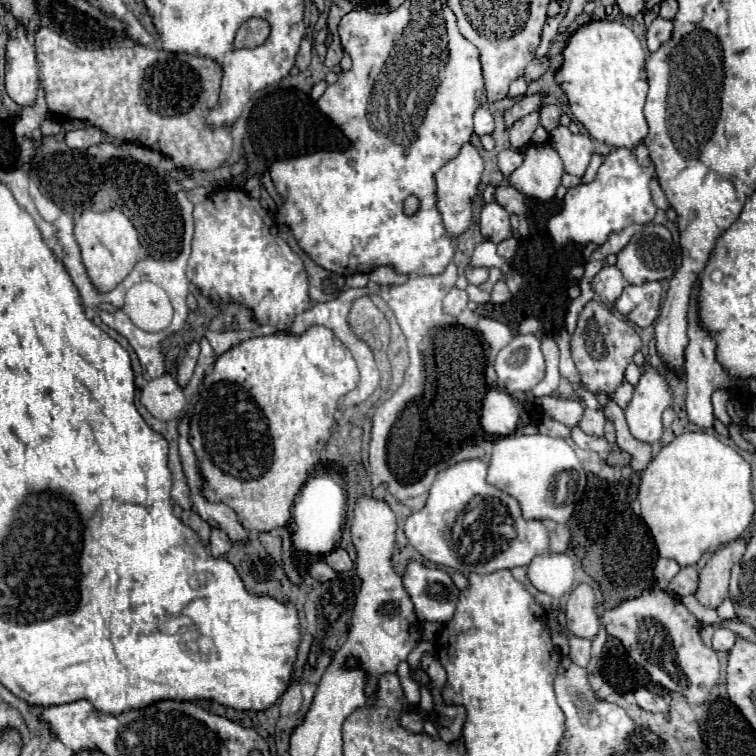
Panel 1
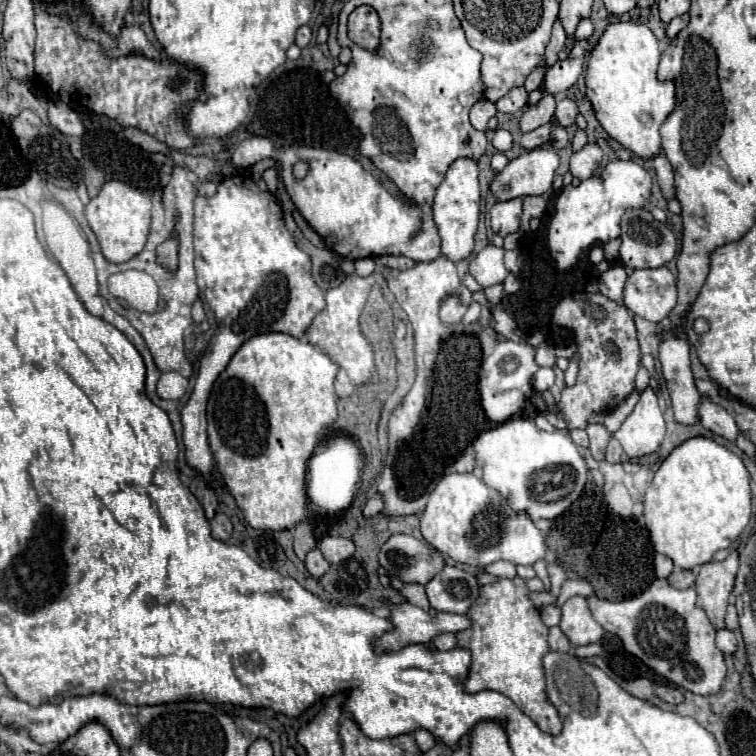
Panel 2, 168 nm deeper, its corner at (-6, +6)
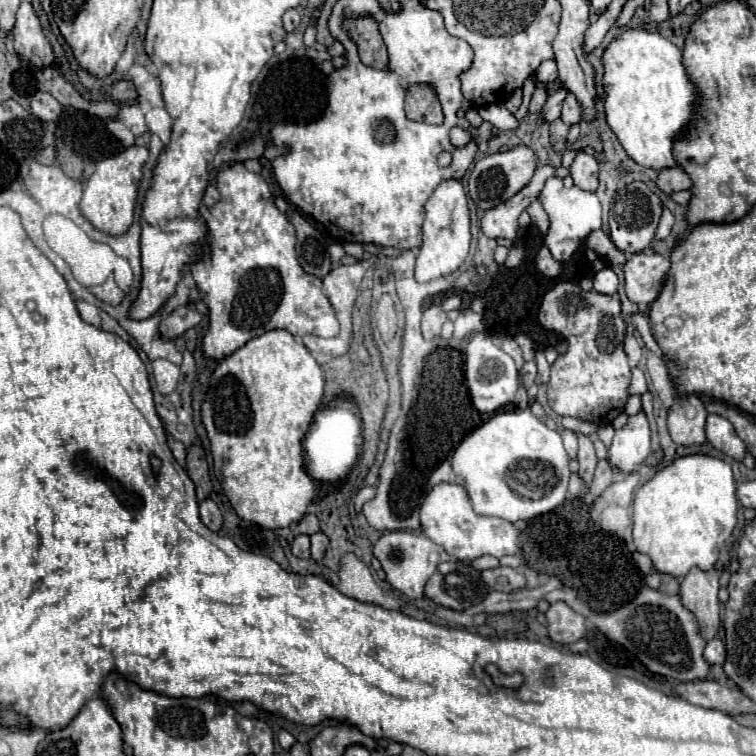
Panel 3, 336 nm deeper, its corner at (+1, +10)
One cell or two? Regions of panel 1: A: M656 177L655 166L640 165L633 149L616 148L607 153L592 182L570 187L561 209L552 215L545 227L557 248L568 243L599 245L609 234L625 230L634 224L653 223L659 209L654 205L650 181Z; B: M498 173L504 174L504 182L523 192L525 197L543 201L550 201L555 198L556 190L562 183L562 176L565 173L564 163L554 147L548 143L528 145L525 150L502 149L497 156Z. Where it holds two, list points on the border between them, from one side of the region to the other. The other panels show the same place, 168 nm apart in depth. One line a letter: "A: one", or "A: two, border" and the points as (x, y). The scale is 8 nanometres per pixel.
A: one
B: two, border (524, 150), (521, 163), (509, 175), (508, 181)

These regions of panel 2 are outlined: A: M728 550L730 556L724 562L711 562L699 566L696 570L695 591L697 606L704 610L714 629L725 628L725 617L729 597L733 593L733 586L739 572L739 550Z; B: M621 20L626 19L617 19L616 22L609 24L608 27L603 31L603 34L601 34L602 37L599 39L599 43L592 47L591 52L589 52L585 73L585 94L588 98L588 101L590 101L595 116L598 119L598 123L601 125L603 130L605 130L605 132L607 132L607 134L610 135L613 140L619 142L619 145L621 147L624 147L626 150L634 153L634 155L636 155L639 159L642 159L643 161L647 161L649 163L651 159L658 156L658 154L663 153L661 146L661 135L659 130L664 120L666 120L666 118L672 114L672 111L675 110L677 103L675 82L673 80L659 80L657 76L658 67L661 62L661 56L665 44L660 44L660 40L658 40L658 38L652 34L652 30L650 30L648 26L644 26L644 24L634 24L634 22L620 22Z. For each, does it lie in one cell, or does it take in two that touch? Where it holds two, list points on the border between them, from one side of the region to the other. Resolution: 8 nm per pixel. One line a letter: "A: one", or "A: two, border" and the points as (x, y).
A: one
B: one

